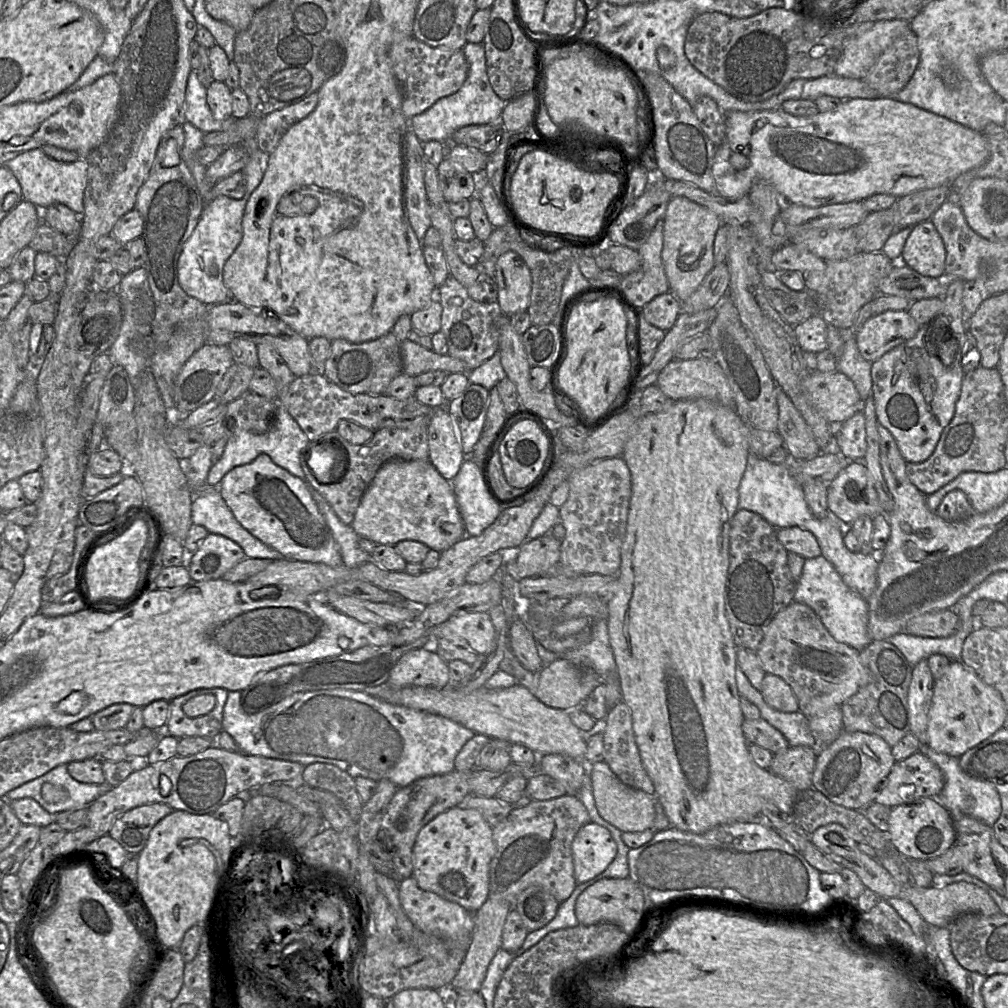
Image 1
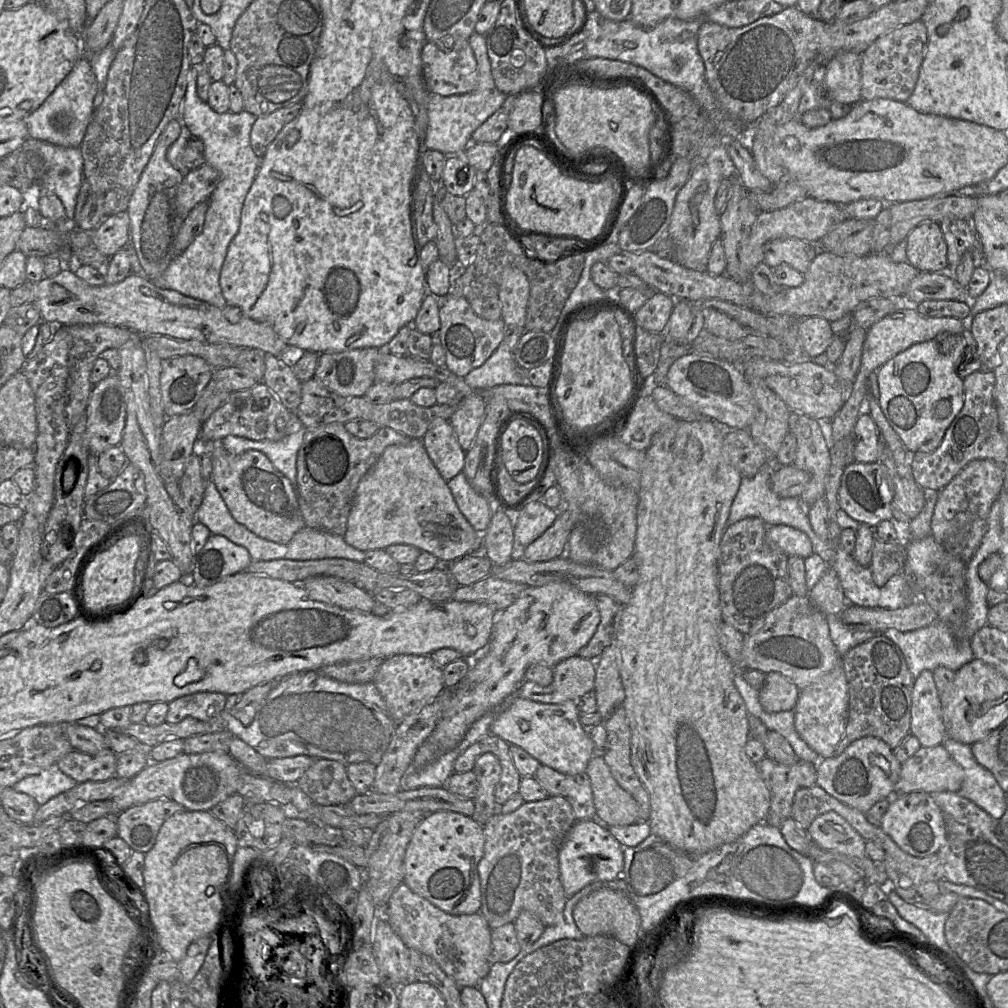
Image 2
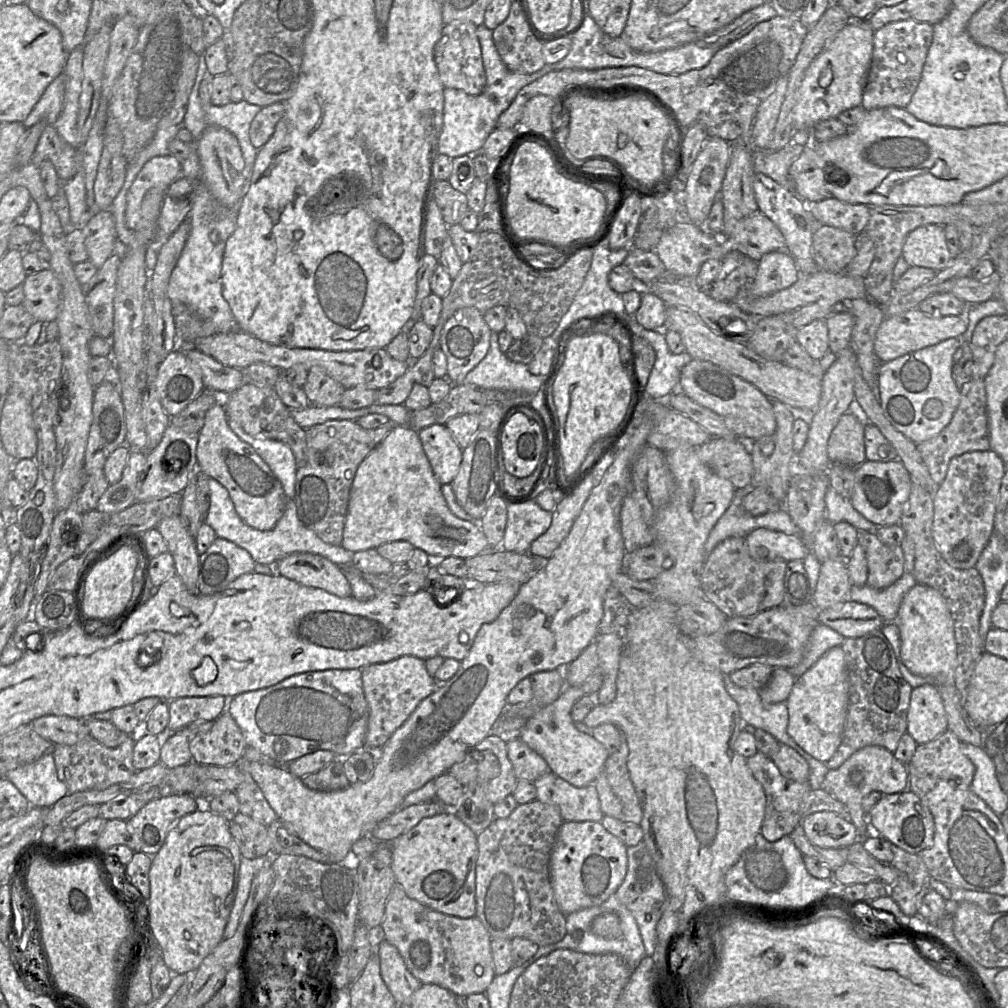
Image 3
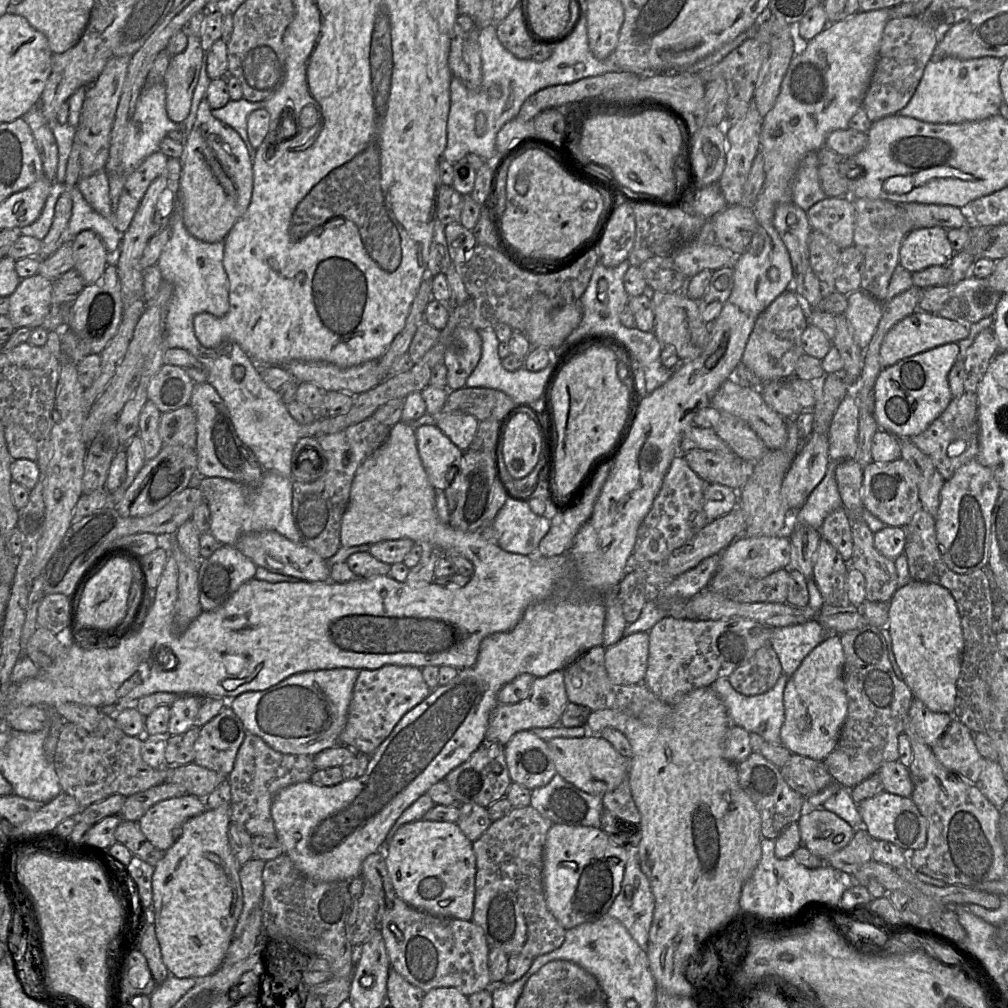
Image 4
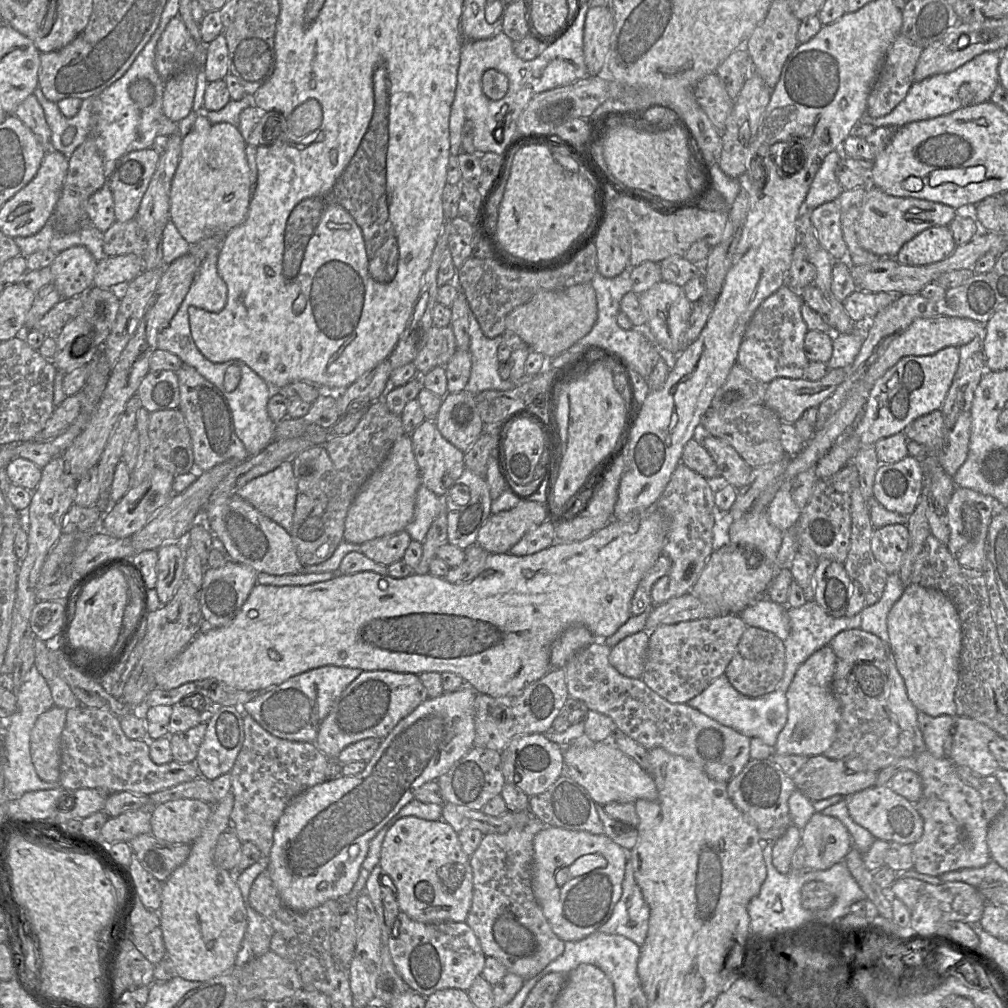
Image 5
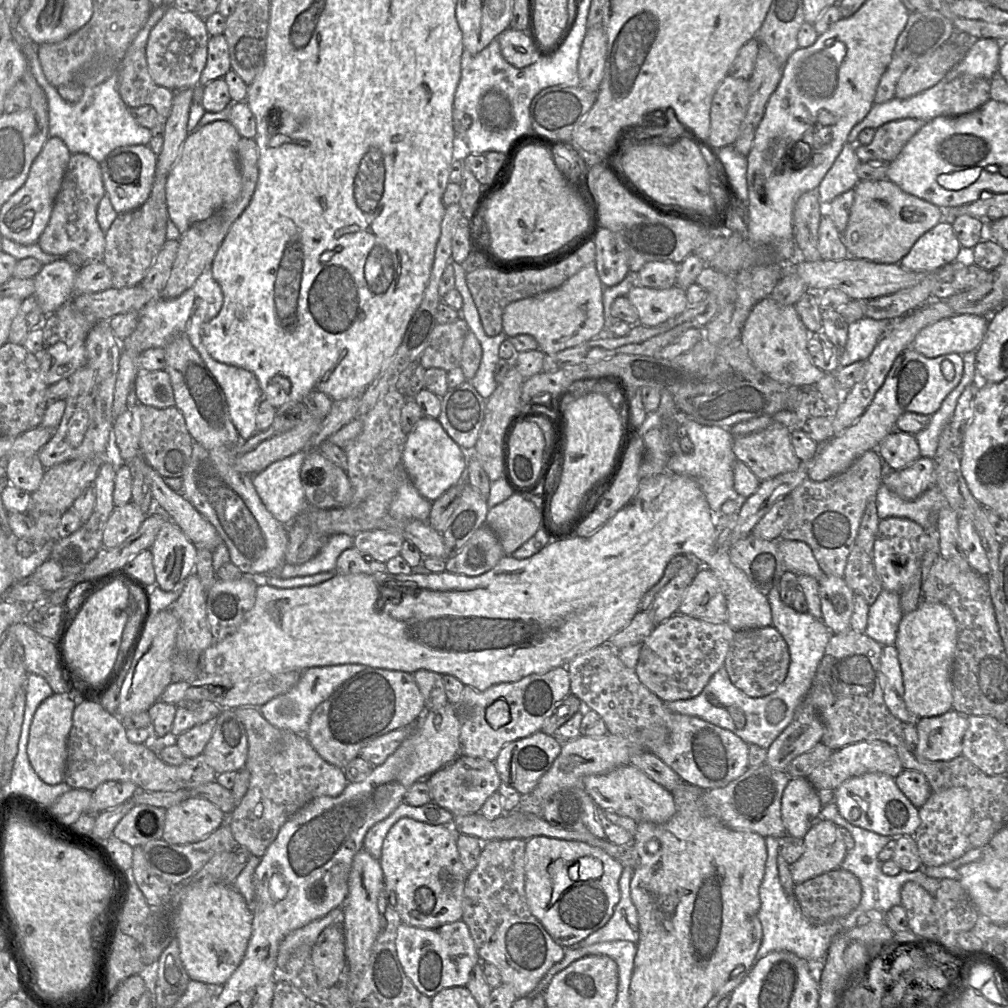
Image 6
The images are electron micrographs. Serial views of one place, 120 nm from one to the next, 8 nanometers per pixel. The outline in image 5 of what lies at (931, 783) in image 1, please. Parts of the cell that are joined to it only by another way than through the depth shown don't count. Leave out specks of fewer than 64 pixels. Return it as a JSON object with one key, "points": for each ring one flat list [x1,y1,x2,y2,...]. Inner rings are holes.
{"points":[[954,716,953,742,948,759,956,766,967,766,980,776,993,775,999,768,998,763,989,750,989,743,998,734,987,725,968,717]]}

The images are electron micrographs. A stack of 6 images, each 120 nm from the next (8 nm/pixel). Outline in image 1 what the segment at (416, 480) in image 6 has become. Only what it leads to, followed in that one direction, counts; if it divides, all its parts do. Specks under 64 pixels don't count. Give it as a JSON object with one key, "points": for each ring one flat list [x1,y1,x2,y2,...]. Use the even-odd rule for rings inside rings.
{"points":[[445,407,438,408,428,424,429,461,446,480,458,474,464,454,455,421]]}

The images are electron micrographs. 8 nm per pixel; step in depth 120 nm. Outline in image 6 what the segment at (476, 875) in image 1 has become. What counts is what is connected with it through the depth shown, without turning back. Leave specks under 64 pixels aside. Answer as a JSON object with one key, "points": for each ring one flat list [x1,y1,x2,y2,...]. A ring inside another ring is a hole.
{"points":[[401,818,389,830,382,845,380,865,385,887,395,894,395,907,402,923,436,929,462,919,464,888,469,872,460,861,458,835,465,834,456,834,452,825,430,825,411,818]]}

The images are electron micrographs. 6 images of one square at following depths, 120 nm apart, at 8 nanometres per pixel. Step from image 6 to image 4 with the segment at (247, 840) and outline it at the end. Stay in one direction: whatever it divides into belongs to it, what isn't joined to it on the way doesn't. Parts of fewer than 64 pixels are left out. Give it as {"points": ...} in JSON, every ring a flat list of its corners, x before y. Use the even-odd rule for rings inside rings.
{"points":[[246,732,246,737,236,756,234,768,227,777,231,790,231,821,242,825,253,837,276,835,271,815,274,797,290,785,309,781,315,771,313,756,278,752,259,736]]}

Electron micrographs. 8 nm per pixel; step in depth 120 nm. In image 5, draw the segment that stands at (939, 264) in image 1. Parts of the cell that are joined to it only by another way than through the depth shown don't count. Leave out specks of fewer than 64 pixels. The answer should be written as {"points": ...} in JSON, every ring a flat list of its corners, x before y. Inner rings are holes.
{"points":[[948,225,933,226,904,243,895,259,903,265,928,265,947,258,956,247]]}

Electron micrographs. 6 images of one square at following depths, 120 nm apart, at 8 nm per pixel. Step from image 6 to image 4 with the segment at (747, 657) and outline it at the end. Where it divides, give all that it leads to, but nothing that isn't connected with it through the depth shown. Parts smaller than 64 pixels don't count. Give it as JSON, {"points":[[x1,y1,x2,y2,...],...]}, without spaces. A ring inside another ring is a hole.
{"points":[[770,644,759,648,745,663,727,678,740,694,753,696,771,689,782,674,777,654]]}

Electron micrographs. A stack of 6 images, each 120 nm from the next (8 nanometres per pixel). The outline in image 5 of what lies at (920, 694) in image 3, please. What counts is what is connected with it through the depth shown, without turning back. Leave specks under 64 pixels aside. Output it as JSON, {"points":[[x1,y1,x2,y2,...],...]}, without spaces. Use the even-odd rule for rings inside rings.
{"points":[[918,711,917,721,927,750,936,758,948,758,953,742,954,716,933,717]]}

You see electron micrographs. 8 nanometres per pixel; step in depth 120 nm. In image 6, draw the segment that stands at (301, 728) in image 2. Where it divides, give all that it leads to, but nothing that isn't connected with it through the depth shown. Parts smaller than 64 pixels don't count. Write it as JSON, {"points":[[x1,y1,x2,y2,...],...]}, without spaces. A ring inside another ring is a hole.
{"points":[[338,664,311,667,304,670,298,683,284,694,278,695,259,707,262,716,274,727,305,735,310,717,316,707,327,700,344,682,364,671,367,666,362,664]]}

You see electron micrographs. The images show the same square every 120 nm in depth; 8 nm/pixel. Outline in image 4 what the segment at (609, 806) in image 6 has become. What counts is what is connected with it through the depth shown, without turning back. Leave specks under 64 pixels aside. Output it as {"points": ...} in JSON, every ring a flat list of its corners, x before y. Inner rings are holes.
{"points":[[596,734,584,737,556,737,547,741,551,759,557,773,578,789,603,796,616,789,624,780,628,780,629,759,618,753,605,739]]}

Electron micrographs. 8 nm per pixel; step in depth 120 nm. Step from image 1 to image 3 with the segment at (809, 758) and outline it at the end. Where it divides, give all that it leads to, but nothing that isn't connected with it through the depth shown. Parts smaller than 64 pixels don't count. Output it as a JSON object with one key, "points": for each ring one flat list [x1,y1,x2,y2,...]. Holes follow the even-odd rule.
{"points":[[760,752,748,758,747,765,754,778,762,785,766,797,765,816,760,833,767,841,775,842,783,836,791,834,801,824,801,803,803,796,811,789,810,784,785,778,775,763]]}

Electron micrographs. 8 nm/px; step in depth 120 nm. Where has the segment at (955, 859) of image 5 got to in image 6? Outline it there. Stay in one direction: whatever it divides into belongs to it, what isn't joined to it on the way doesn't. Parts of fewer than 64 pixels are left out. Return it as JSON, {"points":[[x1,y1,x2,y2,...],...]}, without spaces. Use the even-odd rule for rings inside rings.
{"points":[[894,645,883,646,880,672,884,701,889,711,905,725,916,724,919,718,910,713,905,704,903,675],[952,787,932,792,928,800,918,809,920,825,914,834,922,867,941,866,962,855,970,848,966,825,972,813,969,791,963,787]]}

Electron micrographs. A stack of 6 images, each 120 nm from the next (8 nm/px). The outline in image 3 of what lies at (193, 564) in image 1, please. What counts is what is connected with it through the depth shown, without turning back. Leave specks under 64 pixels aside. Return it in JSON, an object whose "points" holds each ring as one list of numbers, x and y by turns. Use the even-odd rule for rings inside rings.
{"points":[[217,537,207,551,199,556,198,592,212,595,223,591,239,576,253,572,256,562,245,549,233,542]]}

